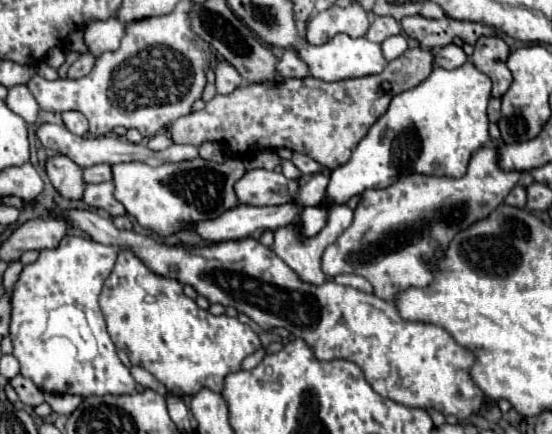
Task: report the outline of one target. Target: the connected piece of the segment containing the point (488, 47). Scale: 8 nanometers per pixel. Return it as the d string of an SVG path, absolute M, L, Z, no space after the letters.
M480 37L474 45L472 63L492 79L492 97L502 97L512 83L512 73L506 67L510 55L502 37Z

